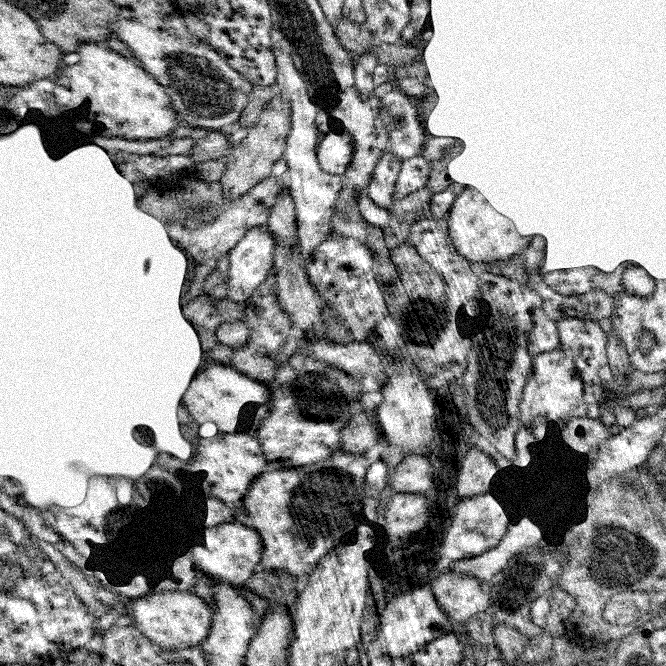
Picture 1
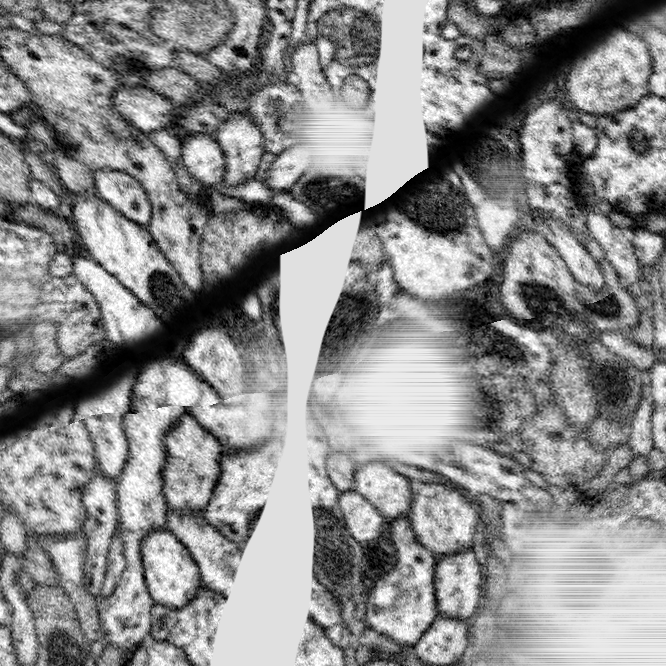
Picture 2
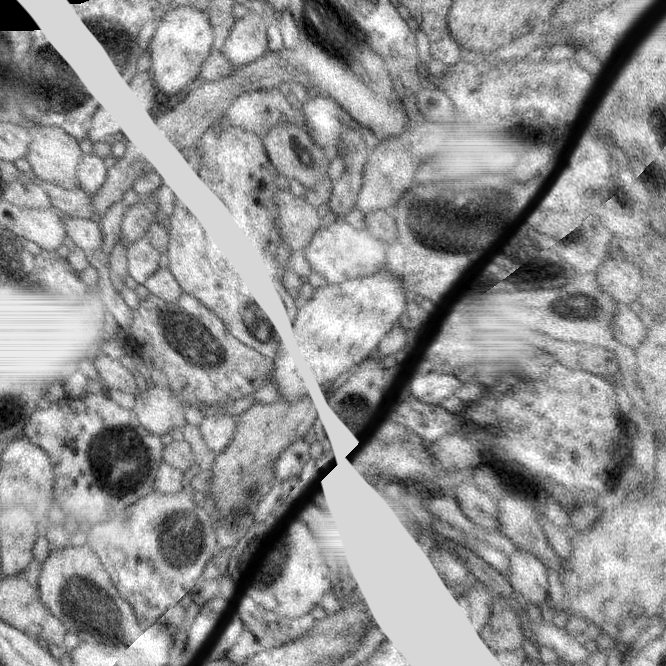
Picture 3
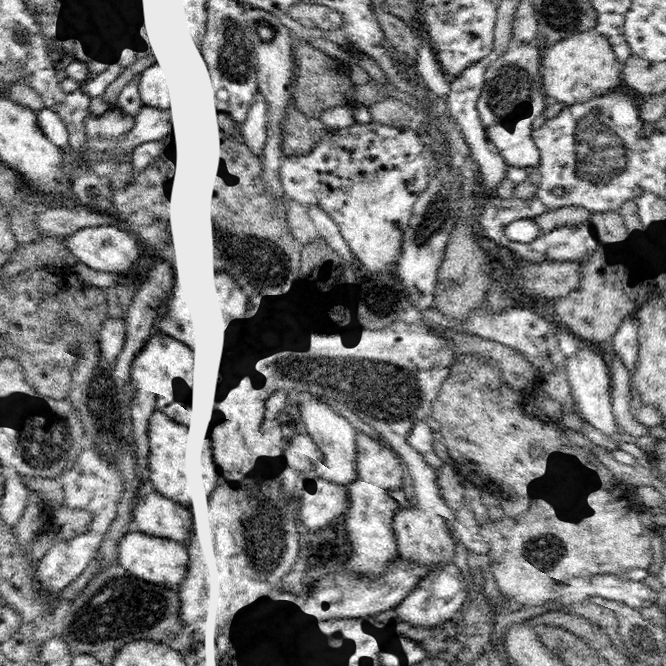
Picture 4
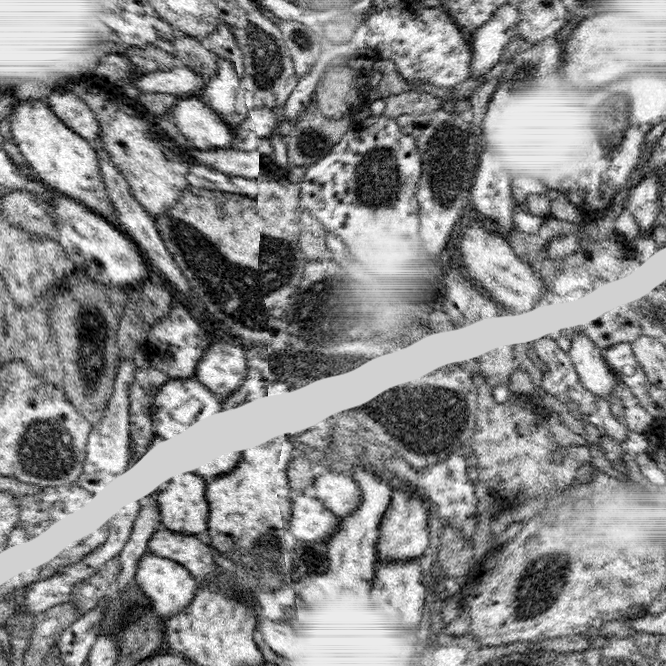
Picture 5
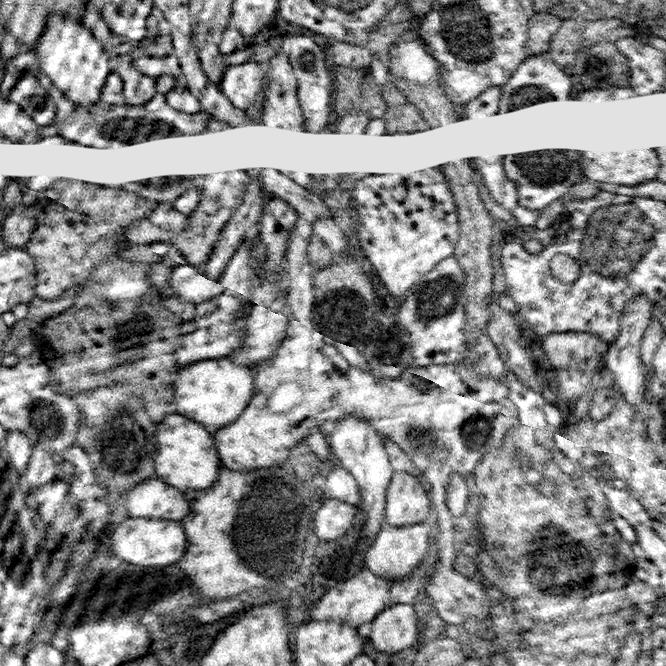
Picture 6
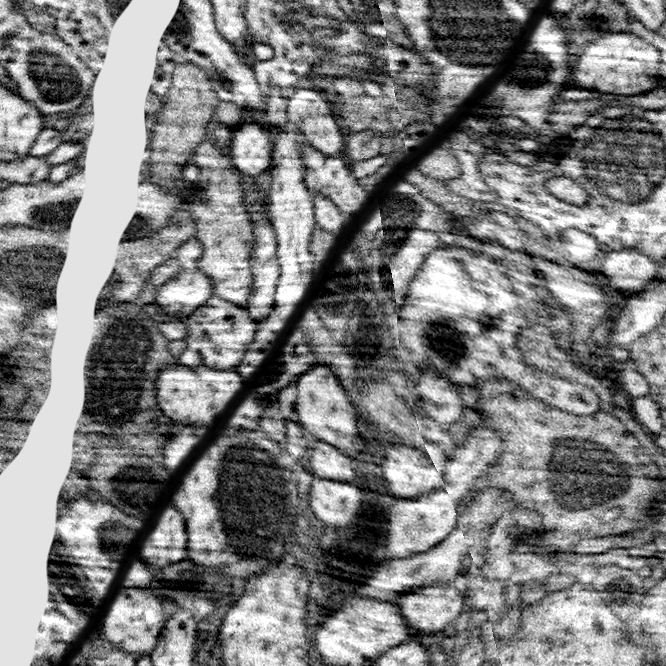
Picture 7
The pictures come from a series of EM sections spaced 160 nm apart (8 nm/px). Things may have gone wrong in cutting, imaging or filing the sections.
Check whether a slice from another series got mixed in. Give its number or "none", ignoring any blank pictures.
3

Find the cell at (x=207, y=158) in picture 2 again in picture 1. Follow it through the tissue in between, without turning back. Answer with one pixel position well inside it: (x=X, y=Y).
(x=336, y=152)

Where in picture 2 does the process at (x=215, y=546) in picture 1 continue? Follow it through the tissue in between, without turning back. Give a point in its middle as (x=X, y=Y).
(x=171, y=577)

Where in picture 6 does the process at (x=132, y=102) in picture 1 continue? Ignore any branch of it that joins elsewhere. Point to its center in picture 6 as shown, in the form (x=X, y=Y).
(x=68, y=53)

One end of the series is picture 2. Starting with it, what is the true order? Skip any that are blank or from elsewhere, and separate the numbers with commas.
2, 5, 4, 6, 7, 1

